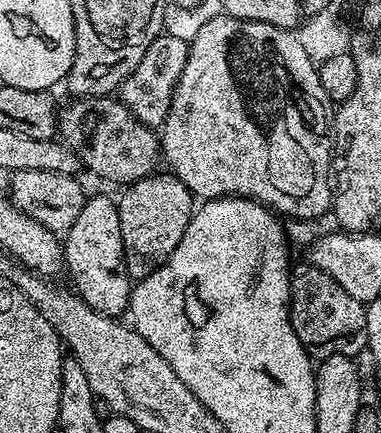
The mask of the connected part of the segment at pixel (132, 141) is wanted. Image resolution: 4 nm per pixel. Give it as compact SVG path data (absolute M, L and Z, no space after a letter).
M116 97L74 99L69 107L58 111L58 135L70 146L82 165L101 172L101 180L132 185L149 177L156 169L160 155L158 135L139 121Z

